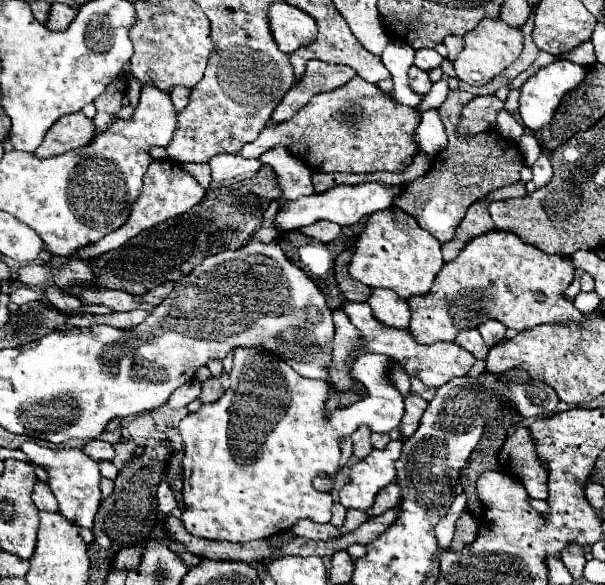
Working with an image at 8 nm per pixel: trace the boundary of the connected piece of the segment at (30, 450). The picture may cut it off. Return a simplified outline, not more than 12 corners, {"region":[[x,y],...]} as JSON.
{"region":[[20,447],[48,467],[60,515],[92,529],[102,476],[80,449]]}

